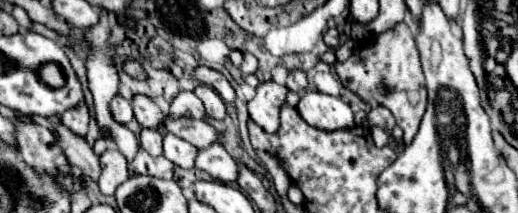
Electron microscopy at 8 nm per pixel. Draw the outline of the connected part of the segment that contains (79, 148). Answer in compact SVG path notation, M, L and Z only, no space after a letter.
M56 124L56 138L58 138L64 154L68 156L68 160L76 168L80 168L80 172L86 178L96 182L100 176L100 162L98 162L98 156L94 154L94 150L86 144L86 140L72 134L64 124Z

